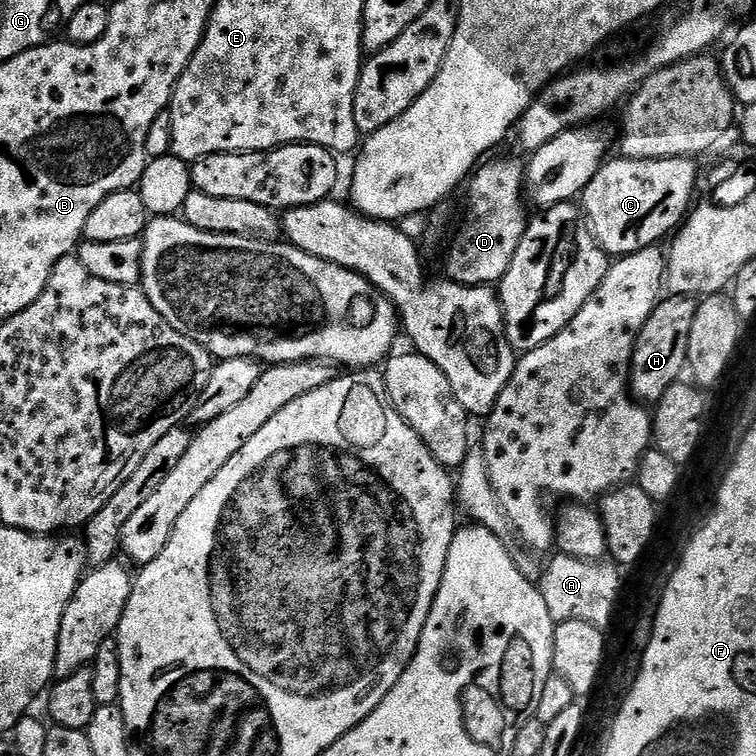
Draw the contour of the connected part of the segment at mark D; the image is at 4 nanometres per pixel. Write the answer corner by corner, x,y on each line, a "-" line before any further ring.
489,159
481,163
473,171
467,181
468,193
464,196
464,217
460,220
460,229
448,248
448,257
444,260
443,275
453,280
455,284
468,284
471,288
481,286
496,286
510,270
510,262
514,262
514,254
518,250
518,242
522,242
522,234
528,229
529,213
520,209
520,196
522,200
522,189
526,184
526,168
523,163
516,160
498,161

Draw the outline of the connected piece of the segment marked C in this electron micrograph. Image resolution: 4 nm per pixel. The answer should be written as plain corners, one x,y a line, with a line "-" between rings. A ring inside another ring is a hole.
687,156
661,160
615,159
605,162
598,170
598,174
590,178
590,182
584,187
579,197
578,204
582,209
582,216
587,223
588,230
598,242
601,250
608,253
609,257
619,258
634,254
643,248
659,245
664,235
667,237
675,233
684,223
694,204
692,195
696,192
697,161

